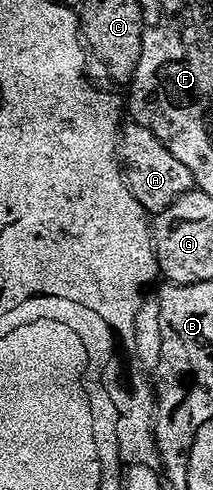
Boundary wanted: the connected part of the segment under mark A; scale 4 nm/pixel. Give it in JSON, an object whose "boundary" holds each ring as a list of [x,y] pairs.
{"boundary":[[[129,120],[124,123],[117,143],[117,156],[131,196],[143,204],[150,216],[163,212],[163,208],[179,200],[179,196],[194,189],[193,177],[191,172],[187,172],[186,166],[177,157],[171,156],[161,141],[138,122]]]}

